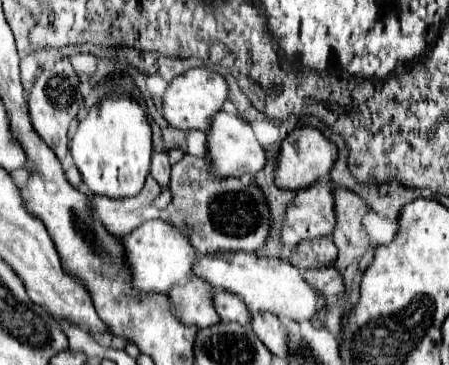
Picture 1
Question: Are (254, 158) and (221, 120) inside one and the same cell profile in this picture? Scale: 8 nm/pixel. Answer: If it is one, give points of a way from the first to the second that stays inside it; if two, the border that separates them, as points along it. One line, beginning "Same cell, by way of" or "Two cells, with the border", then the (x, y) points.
Same cell, by way of (228, 144)

